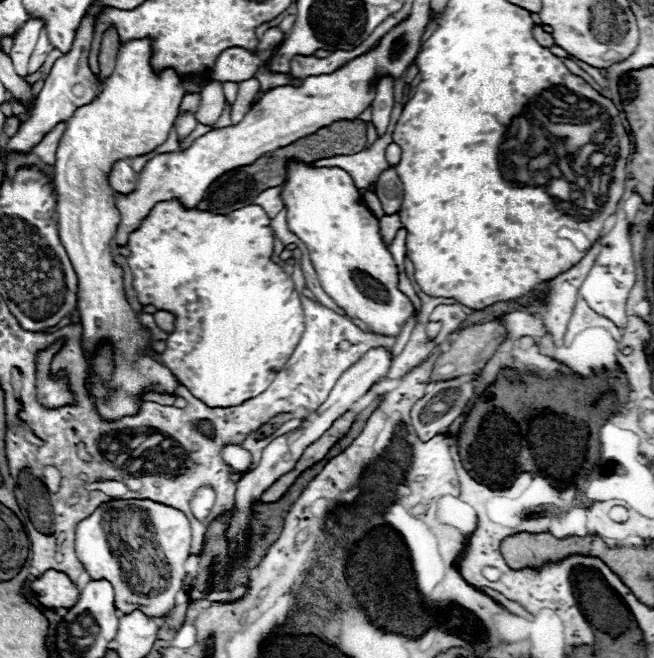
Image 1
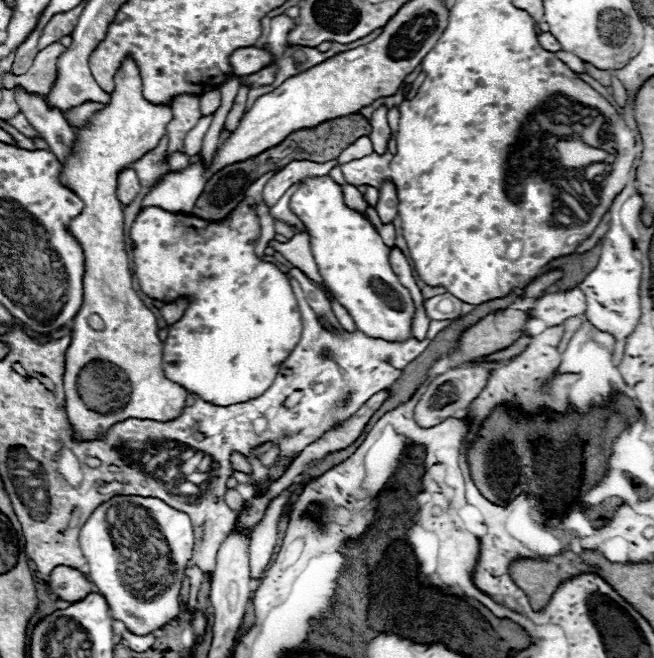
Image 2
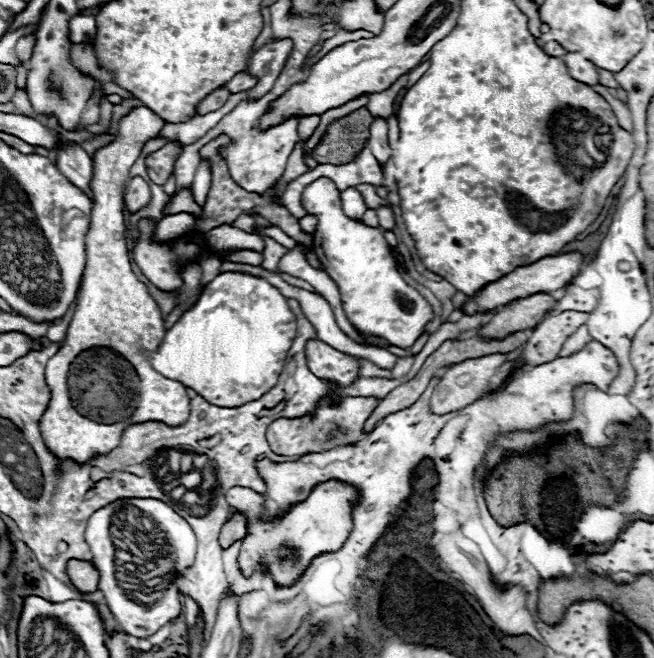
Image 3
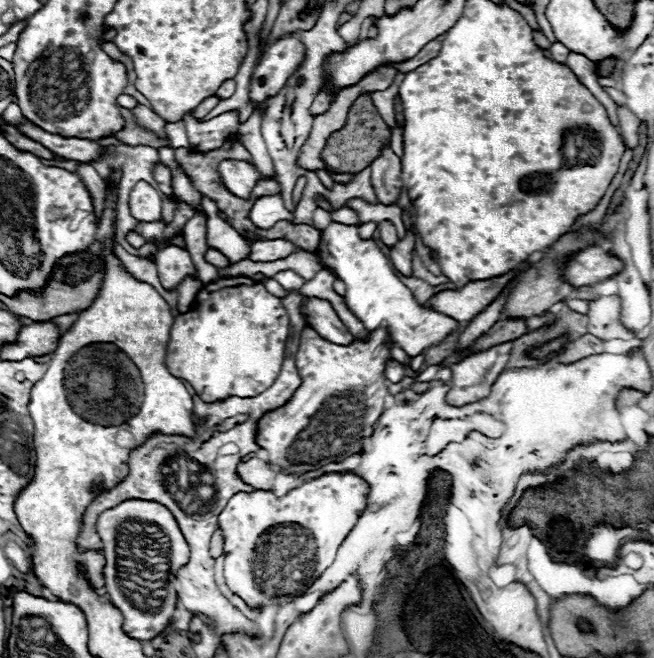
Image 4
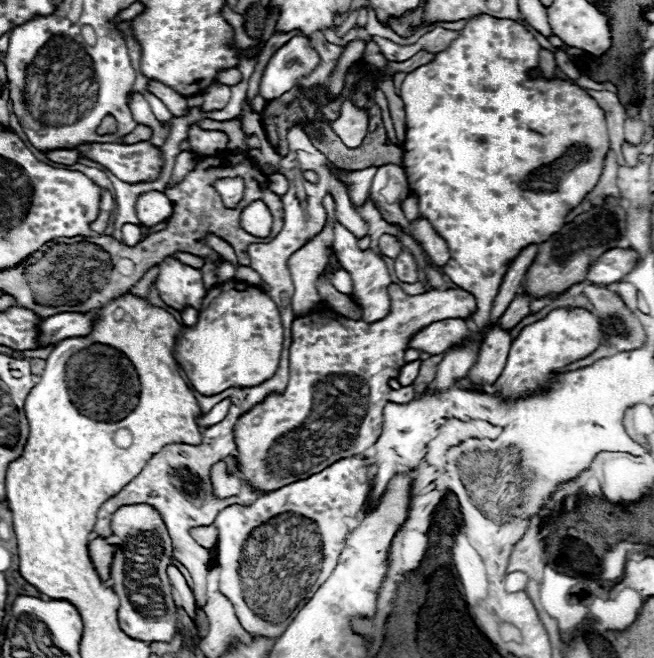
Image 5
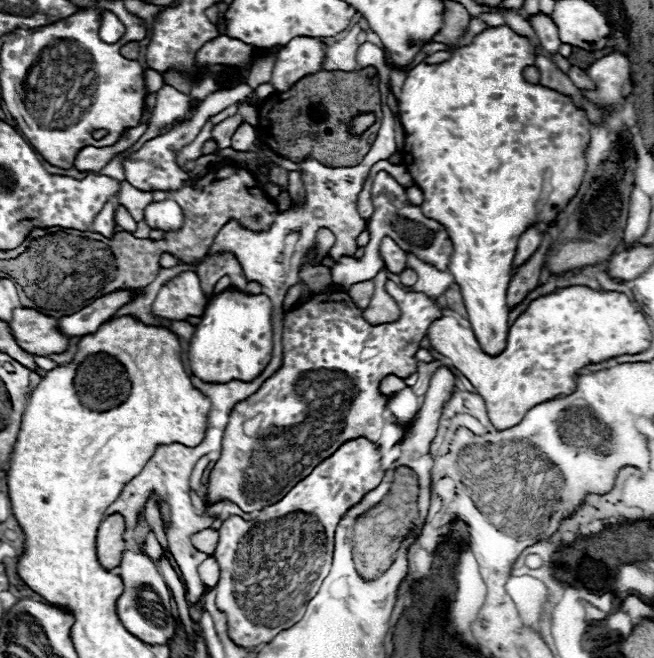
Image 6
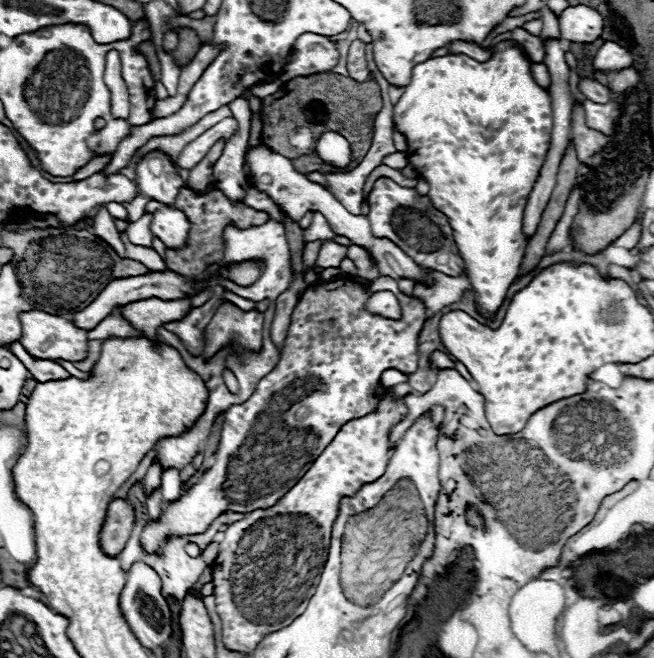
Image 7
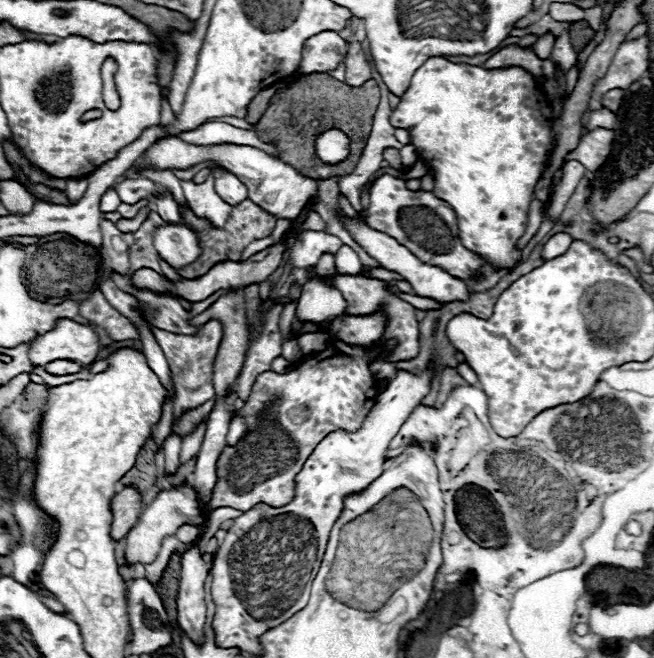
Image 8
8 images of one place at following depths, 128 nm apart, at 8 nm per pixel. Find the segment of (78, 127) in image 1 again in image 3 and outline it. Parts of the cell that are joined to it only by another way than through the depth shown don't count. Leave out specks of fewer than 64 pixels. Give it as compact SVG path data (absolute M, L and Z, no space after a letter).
M134 106L130 114L118 120L118 130L114 142L96 150L94 176L90 180L92 190L92 214L90 214L90 230L86 232L86 270L82 278L82 290L76 302L76 310L72 322L66 332L66 340L62 348L48 360L46 366L46 382L52 390L52 400L48 410L40 420L42 436L48 448L60 458L72 458L78 462L88 460L94 454L106 454L118 446L120 434L128 424L160 420L164 424L184 424L190 412L190 398L184 390L184 384L176 380L164 378L150 366L148 356L160 346L166 330L158 304L148 294L146 284L142 284L130 266L128 246L126 246L126 220L124 220L124 188L130 180L130 166L140 156L142 146L156 138L164 128L166 120L162 120L156 112L146 106Z

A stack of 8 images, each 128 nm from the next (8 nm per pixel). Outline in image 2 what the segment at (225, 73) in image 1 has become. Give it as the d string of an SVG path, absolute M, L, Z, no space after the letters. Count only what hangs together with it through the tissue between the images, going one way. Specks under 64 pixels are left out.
M254 46L252 48L238 48L230 56L230 66L232 66L234 76L254 74L272 62L274 62L274 56L270 52L266 52L262 48L254 48Z

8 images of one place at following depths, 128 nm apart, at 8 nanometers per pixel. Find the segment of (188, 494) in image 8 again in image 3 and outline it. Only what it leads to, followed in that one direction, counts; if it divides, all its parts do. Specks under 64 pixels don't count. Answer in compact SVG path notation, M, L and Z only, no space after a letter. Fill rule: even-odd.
M572 252L572 254L560 254L560 256L548 256L548 258L542 258L530 266L524 266L524 268L516 268L514 272L510 272L508 276L488 284L482 292L478 292L466 306L464 310L468 314L474 314L474 312L488 312L492 308L498 308L498 306L504 306L516 298L524 298L524 296L532 296L536 292L552 292L552 290L560 290L564 288L584 266L584 260L578 252ZM310 340L306 344L308 368L316 372L322 380L332 380L336 384L352 384L358 376L358 364L352 356L328 346L322 340ZM348 398L340 406L322 404L316 410L314 418L306 416L304 420L274 420L266 432L268 444L276 454L282 454L282 456L326 452L336 446L356 444L358 440L362 440L362 424L372 414L376 404L378 404L378 398Z

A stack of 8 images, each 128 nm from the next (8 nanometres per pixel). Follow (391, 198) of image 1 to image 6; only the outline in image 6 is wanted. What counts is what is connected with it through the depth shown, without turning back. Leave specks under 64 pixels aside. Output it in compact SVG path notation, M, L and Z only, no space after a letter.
M386 236L386 238L382 239L379 252L390 272L400 274L406 268L406 252L392 238Z

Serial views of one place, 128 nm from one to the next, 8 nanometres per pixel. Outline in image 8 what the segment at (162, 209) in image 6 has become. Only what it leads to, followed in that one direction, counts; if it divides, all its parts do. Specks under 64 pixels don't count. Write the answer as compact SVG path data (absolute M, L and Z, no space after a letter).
M164 222L158 226L154 232L154 248L172 268L184 268L184 264L200 256L198 238L184 224Z

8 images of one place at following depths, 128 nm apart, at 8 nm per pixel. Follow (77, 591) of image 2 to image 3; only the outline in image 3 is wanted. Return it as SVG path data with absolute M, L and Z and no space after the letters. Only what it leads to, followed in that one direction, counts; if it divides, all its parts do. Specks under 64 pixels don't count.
M70 560L66 566L66 574L70 582L80 592L94 592L98 590L98 570L90 562L82 560Z

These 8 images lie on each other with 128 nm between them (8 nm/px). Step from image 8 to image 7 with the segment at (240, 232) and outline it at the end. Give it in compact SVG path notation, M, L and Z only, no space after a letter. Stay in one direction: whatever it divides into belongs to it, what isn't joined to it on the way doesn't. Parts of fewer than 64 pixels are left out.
M182 188L180 194L176 196L174 202L176 208L180 208L188 220L190 220L190 234L188 234L188 242L184 248L174 250L174 248L166 248L166 260L168 260L168 270L178 272L182 276L190 276L196 272L202 272L208 264L220 260L224 246L222 246L222 230L228 224L236 224L236 226L248 226L248 224L264 224L268 220L266 212L258 212L250 206L246 206L244 202L232 202L230 198L226 198L226 194L220 188L212 188L206 194L196 194L190 188Z

